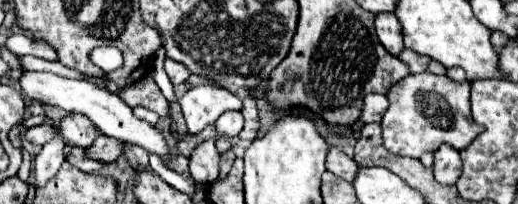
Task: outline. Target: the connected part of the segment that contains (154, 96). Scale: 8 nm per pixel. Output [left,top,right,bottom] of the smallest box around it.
[120,75,168,117]

